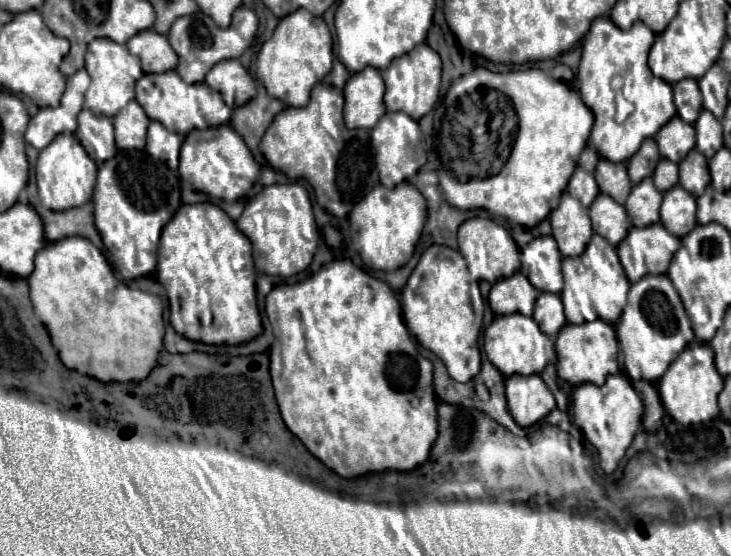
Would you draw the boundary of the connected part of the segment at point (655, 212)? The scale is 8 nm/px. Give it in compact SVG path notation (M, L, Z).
M646 178L640 184L632 186L624 206L628 216L632 218L632 224L642 228L646 224L660 222L660 204L662 204L662 192L654 188L652 178Z

